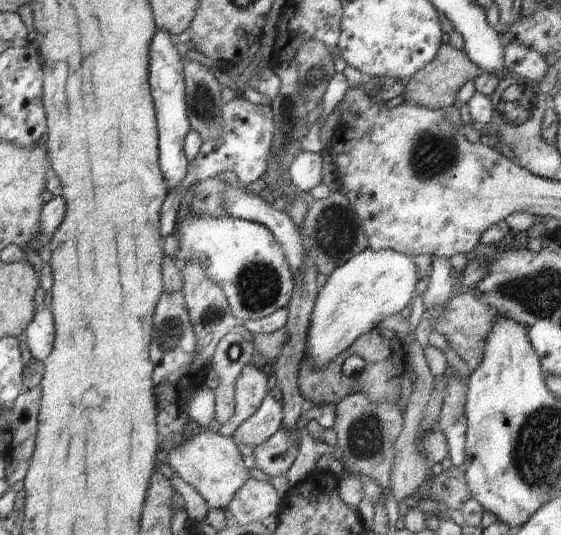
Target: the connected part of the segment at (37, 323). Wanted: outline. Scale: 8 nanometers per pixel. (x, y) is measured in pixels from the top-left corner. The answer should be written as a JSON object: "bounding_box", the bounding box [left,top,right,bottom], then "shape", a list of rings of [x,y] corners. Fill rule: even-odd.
{"bounding_box":[25,308,55,361],"shape":[[[50,308],[40,309],[27,325],[25,338],[34,359],[44,361],[53,352],[55,338],[54,316]]]}

